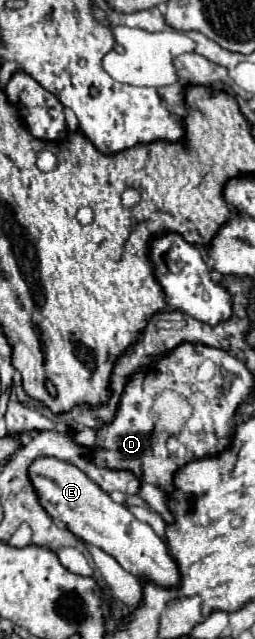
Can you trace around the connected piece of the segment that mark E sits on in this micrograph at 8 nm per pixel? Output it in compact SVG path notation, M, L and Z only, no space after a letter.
M36 458L28 468L28 478L42 508L54 520L64 522L76 538L94 544L106 554L114 556L124 570L138 576L140 580L152 580L154 584L166 588L172 588L180 582L178 568L164 540L158 538L148 524L136 520L136 516L124 504L116 504L74 464L58 458Z

